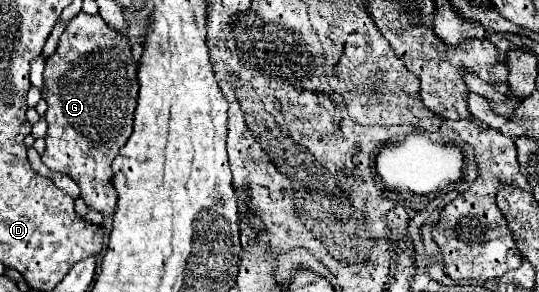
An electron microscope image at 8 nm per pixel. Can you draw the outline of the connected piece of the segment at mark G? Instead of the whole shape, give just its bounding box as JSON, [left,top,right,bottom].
[41,16,139,216]

